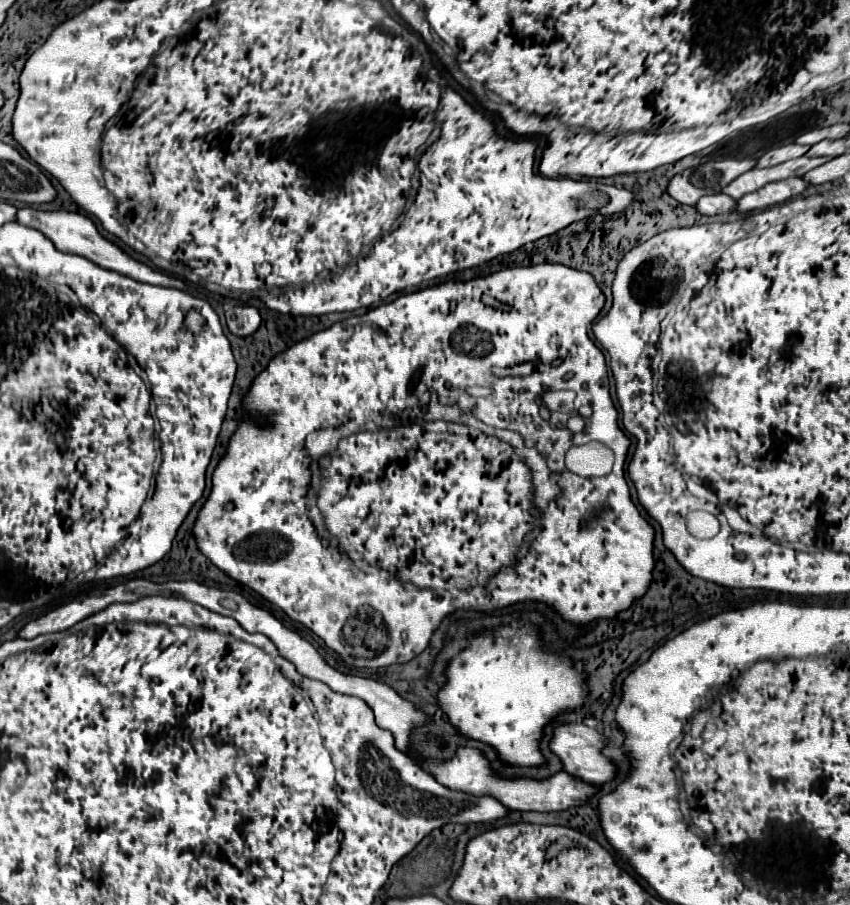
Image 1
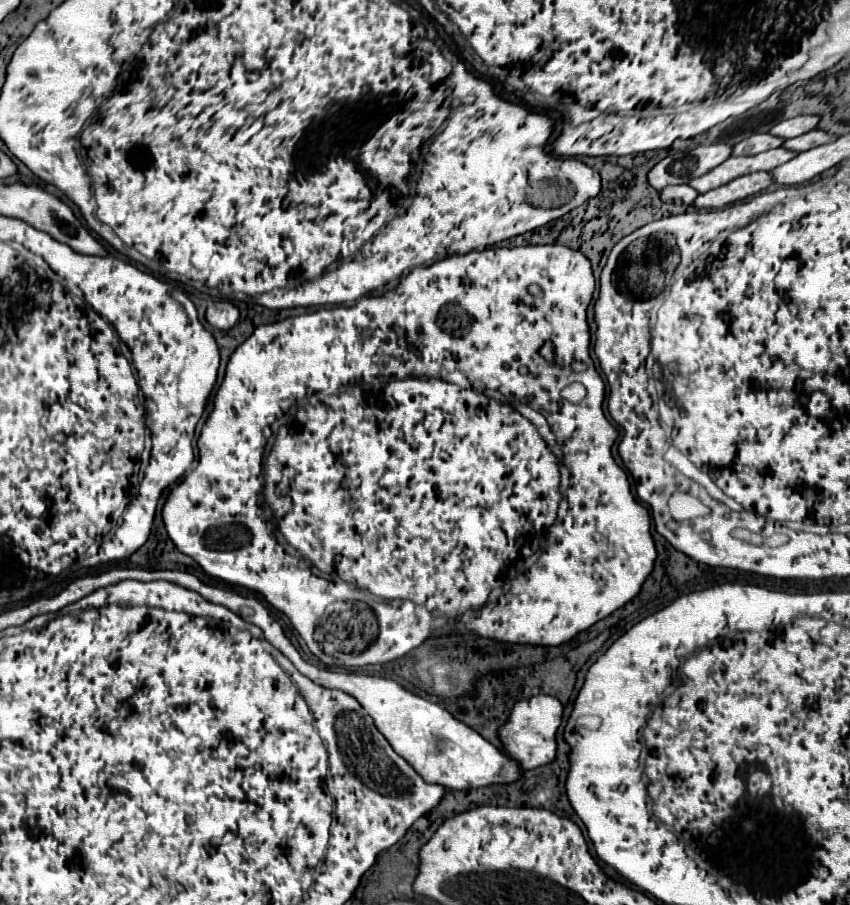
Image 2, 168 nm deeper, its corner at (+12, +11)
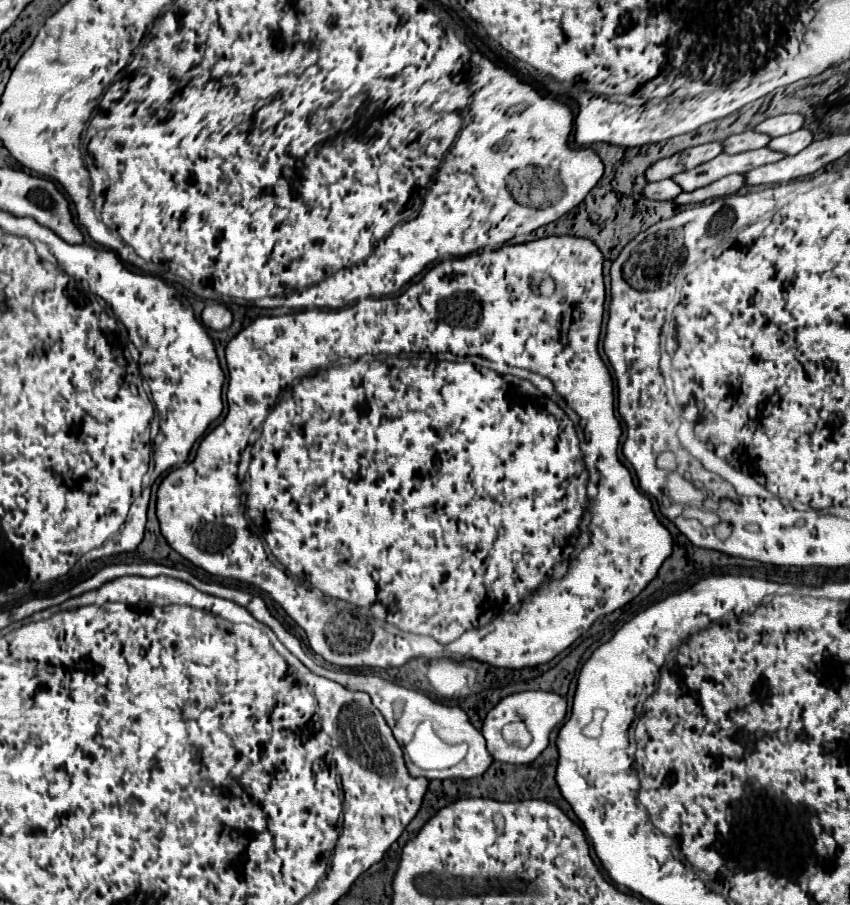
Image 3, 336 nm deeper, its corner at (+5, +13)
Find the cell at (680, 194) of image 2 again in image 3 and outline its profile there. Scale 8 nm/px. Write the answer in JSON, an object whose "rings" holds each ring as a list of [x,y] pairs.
{"rings":[[[662,180],[656,184],[648,184],[644,188],[644,196],[650,200],[674,200],[676,196],[680,196],[682,188],[674,182],[674,180]]]}

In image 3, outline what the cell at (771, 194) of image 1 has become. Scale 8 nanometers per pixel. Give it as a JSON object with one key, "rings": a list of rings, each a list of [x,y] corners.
{"rings":[[[732,174],[726,178],[720,178],[704,188],[698,188],[696,192],[682,192],[674,202],[676,204],[702,204],[706,200],[724,198],[730,194],[736,194],[740,188],[746,186],[746,178],[742,174]]]}

